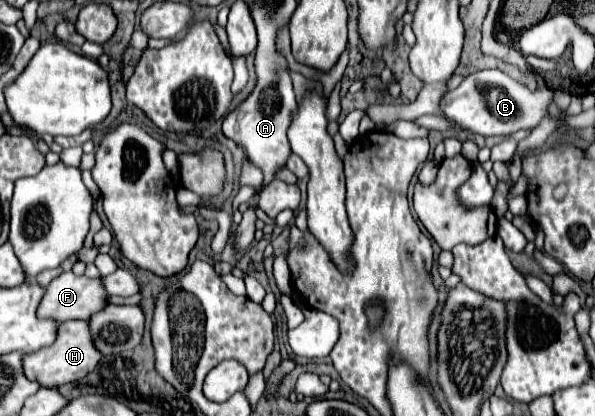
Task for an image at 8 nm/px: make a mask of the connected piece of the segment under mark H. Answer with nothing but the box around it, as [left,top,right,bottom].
[23,320,103,388]

